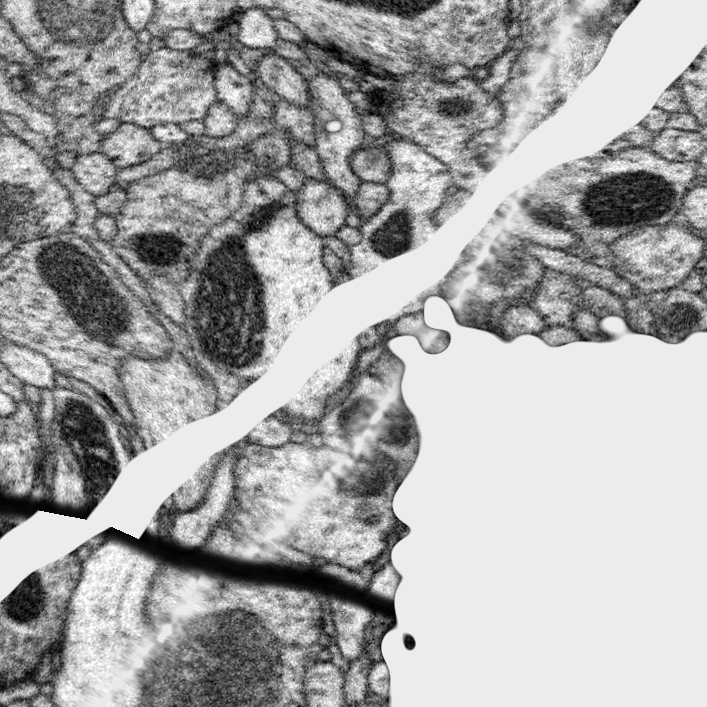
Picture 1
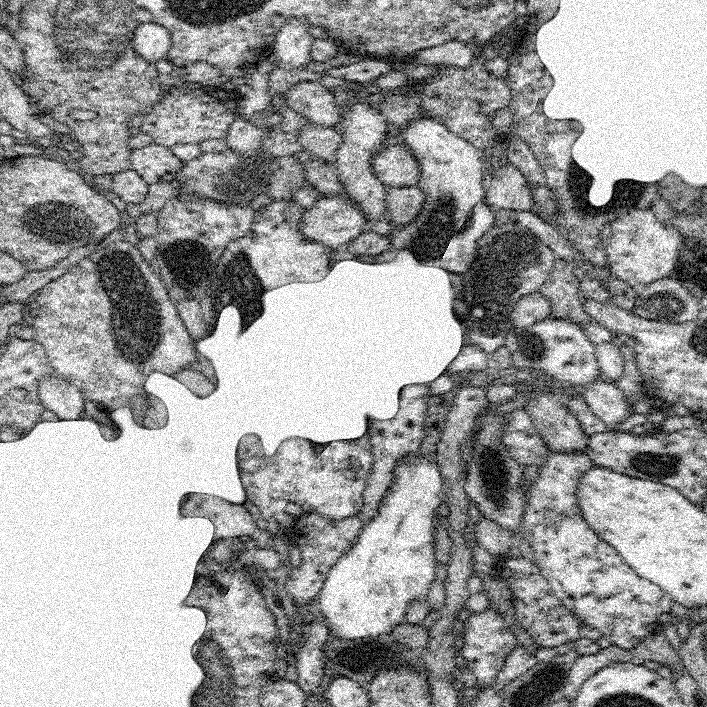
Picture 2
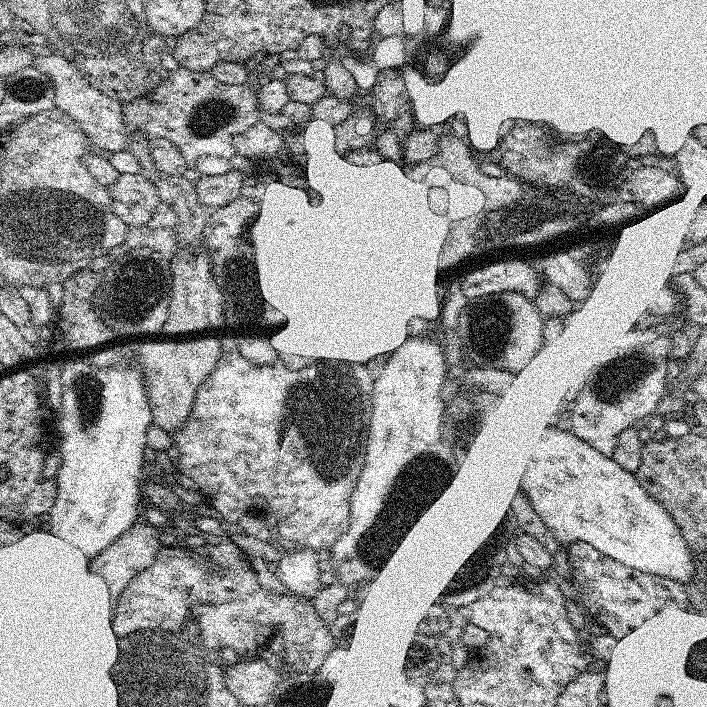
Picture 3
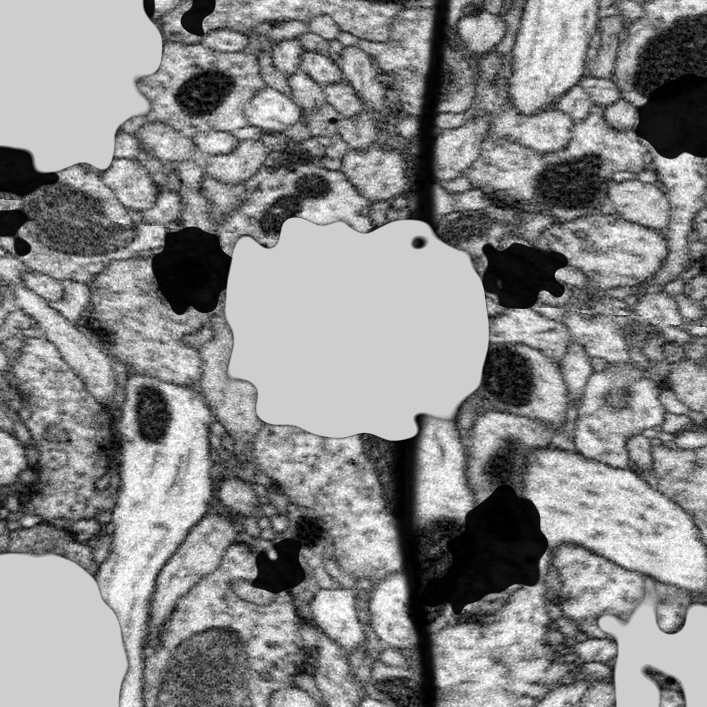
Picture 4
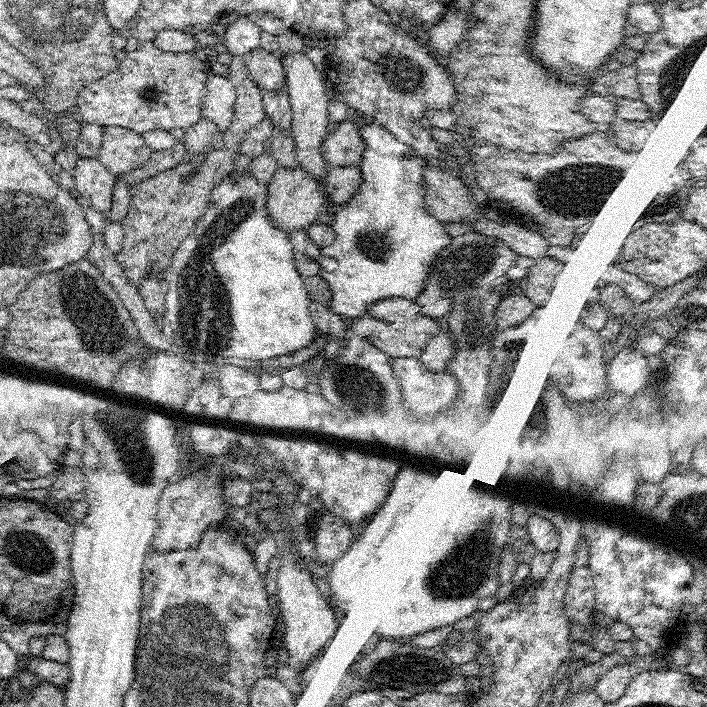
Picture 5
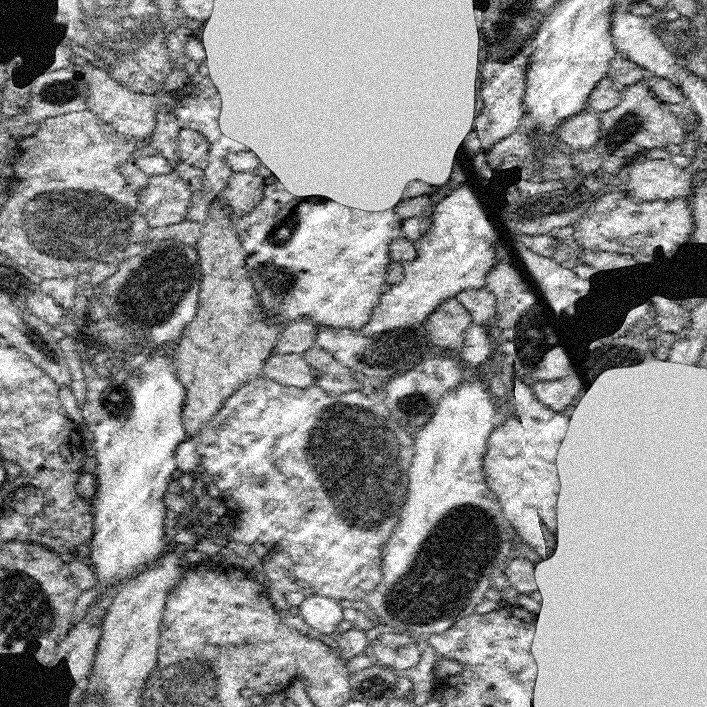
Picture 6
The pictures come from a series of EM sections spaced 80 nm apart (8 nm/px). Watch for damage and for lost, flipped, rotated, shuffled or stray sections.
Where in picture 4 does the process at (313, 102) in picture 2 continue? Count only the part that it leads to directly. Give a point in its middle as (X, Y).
(323, 70)

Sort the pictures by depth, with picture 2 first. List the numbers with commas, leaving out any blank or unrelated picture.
2, 1, 5, 4, 3, 6

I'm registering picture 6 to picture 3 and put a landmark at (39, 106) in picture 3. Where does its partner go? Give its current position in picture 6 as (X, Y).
(64, 110)

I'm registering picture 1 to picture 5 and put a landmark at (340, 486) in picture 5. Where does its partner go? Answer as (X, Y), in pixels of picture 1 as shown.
(339, 548)

